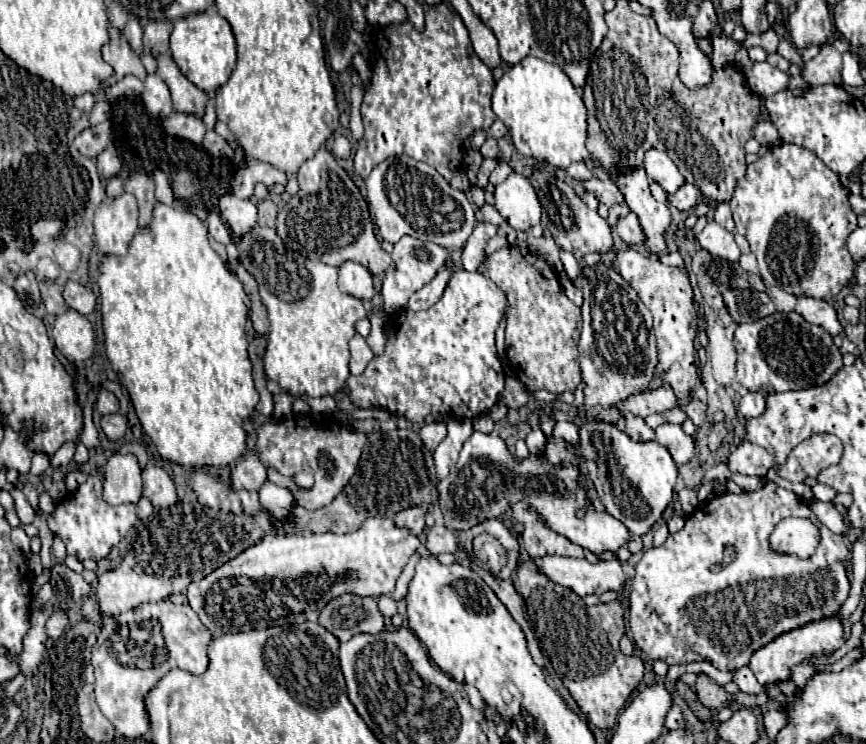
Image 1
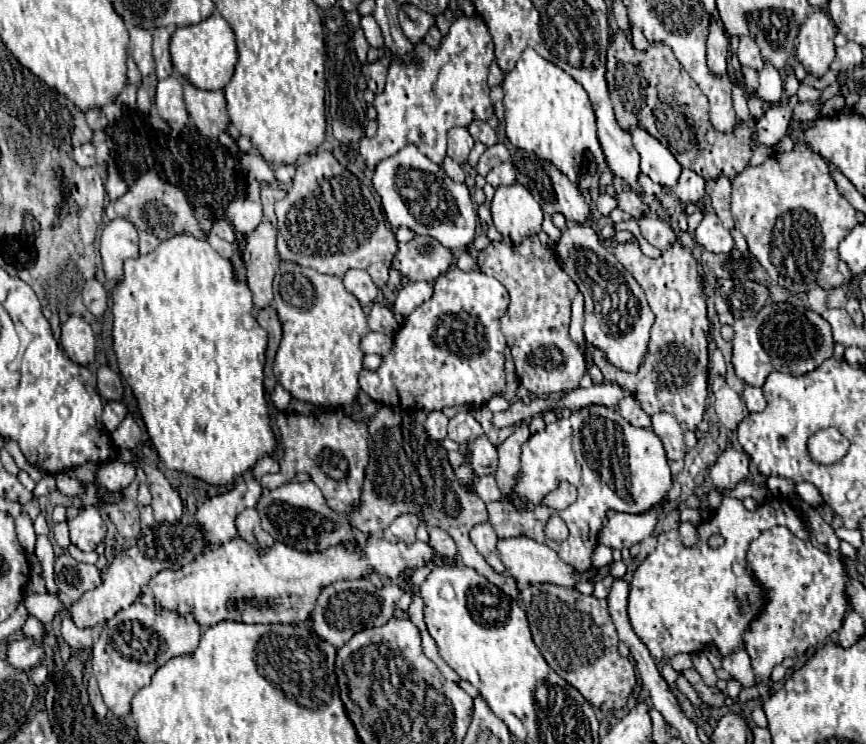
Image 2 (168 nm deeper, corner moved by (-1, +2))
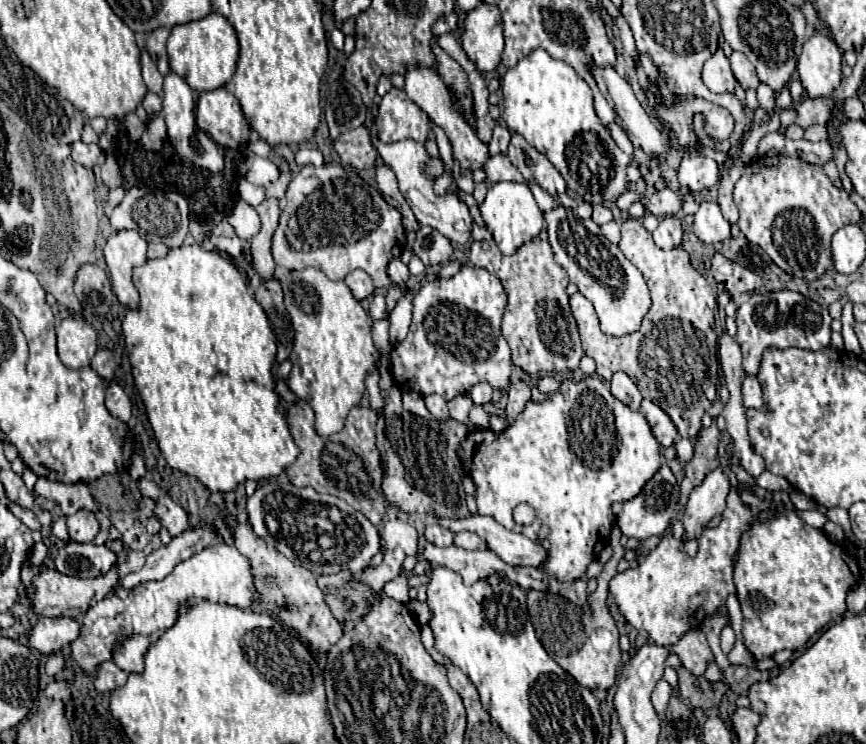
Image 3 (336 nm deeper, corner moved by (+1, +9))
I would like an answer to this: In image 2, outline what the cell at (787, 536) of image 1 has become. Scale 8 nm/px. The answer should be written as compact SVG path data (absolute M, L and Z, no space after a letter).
M775 526L759 534L749 546L747 566L757 584L765 590L765 608L743 640L751 656L755 682L767 682L773 666L783 658L805 654L807 648L823 644L831 634L839 632L847 612L845 596L845 568L837 556L815 548L809 540L799 540L785 526Z

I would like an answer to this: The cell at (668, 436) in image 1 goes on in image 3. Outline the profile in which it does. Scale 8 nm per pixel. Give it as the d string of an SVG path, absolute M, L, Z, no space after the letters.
M643 399L643 403L641 403L641 411L643 411L645 419L649 421L651 431L655 435L655 439L659 441L659 445L661 447L671 447L677 441L677 435L679 435L671 417L667 417L667 413L659 405L655 405L647 399Z

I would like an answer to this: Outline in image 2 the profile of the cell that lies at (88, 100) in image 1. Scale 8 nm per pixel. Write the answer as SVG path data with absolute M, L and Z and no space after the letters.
M89 110L87 112L87 124L91 130L105 130L107 128L107 118L99 110Z

